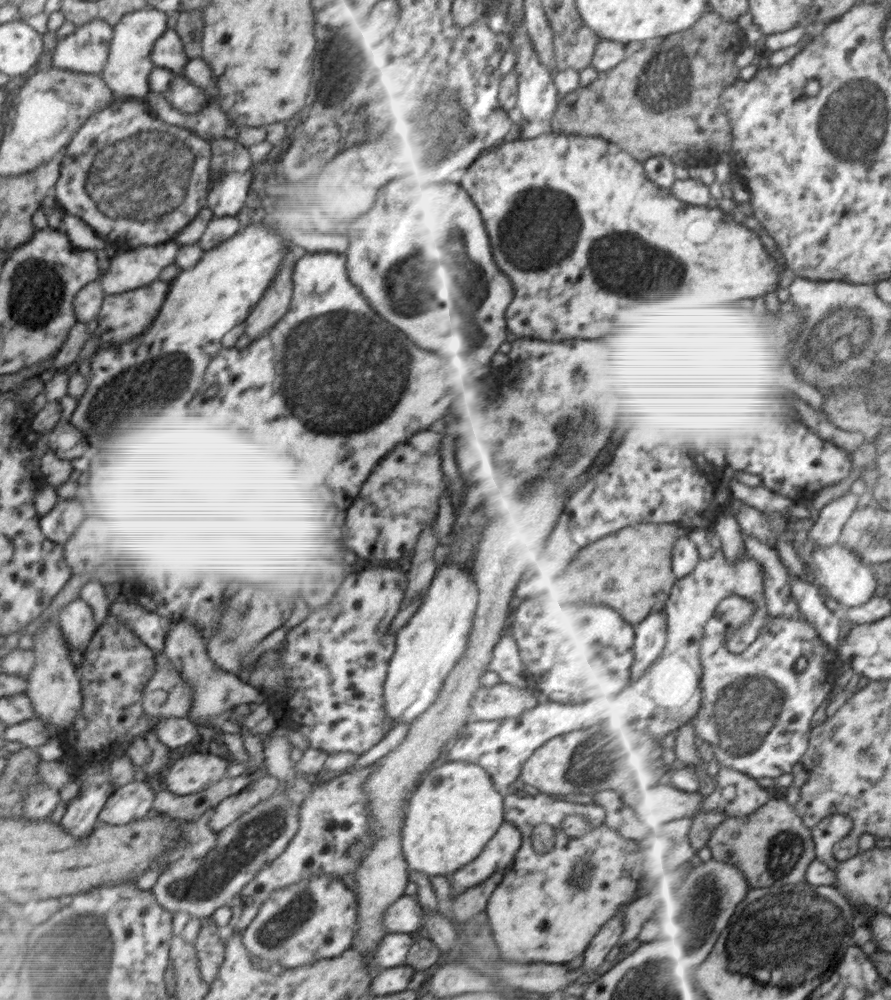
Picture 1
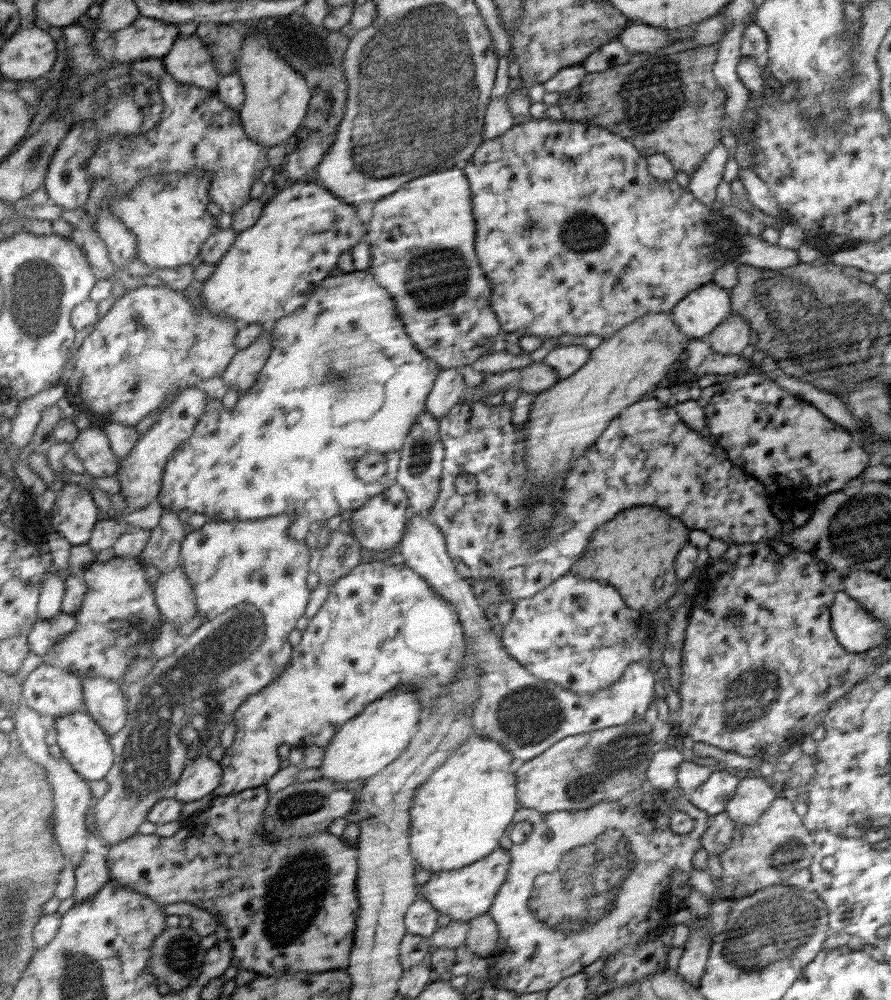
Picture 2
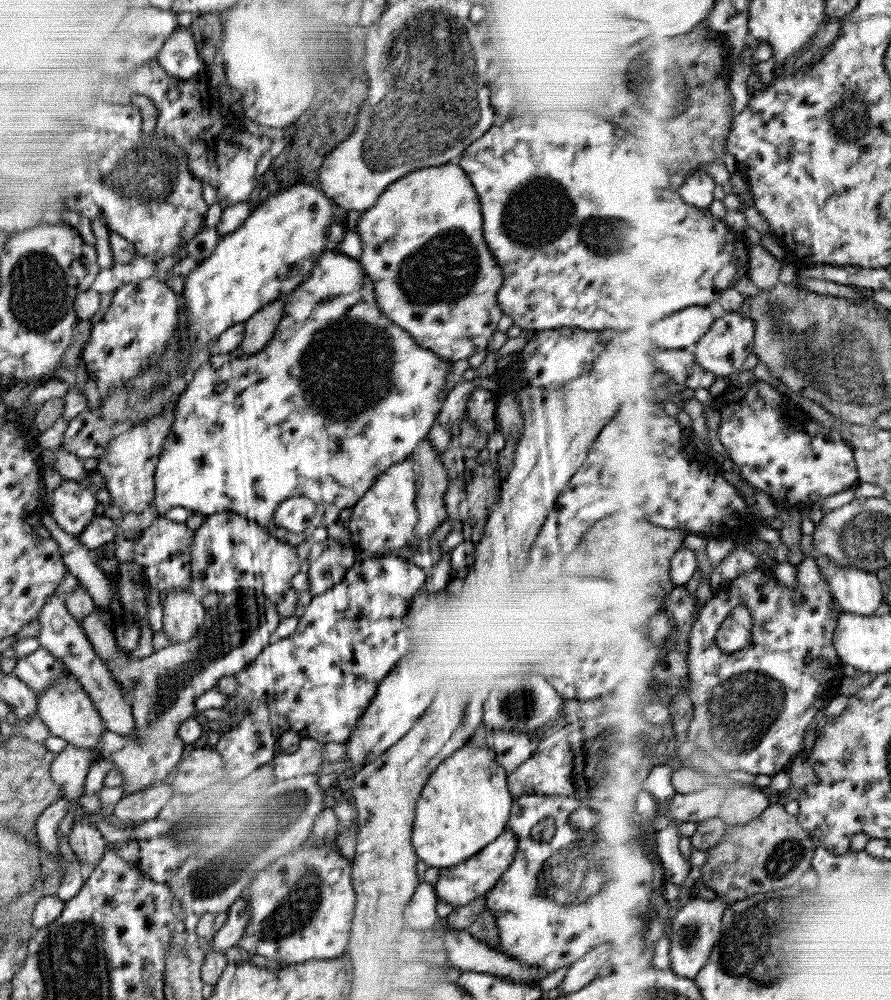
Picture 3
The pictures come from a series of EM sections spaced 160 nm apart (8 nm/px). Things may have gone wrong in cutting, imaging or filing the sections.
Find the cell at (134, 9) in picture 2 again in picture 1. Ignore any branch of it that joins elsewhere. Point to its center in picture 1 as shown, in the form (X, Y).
(85, 51)

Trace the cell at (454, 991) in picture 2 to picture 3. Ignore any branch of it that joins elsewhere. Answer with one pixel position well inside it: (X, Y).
(446, 999)

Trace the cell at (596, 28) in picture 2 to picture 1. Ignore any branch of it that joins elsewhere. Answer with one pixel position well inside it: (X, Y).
(574, 45)

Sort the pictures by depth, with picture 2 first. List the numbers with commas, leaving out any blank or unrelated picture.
2, 3, 1

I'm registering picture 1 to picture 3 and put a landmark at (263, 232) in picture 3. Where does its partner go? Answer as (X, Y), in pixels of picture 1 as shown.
(260, 234)

